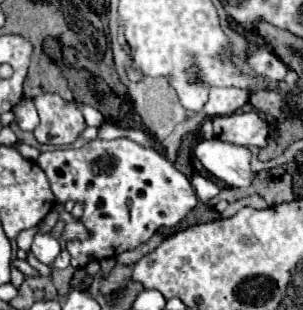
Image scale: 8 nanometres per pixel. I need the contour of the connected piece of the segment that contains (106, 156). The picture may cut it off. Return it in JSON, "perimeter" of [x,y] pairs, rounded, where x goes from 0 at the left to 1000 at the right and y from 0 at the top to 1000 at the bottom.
{"perimeter":[[[383,445],[383,452],[304,452],[271,477],[218,477],[218,484],[172,484],[172,490],[132,490],[119,529],[152,555],[172,619],[185,632],[185,652],[277,652],[277,690],[271,716],[297,748],[297,768],[277,781],[224,781],[218,806],[238,826],[238,858],[271,865],[304,839],[337,832],[376,832],[416,806],[436,806],[462,794],[469,781],[488,781],[502,755],[528,735],[581,729],[653,652],[640,632],[640,606],[627,581],[587,555],[528,490],[508,477],[462,471],[422,445]]]}

